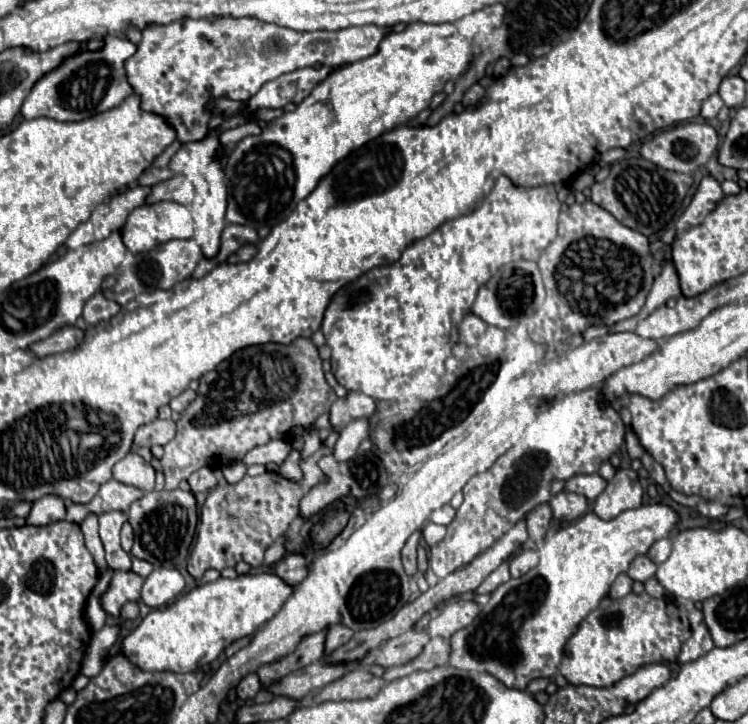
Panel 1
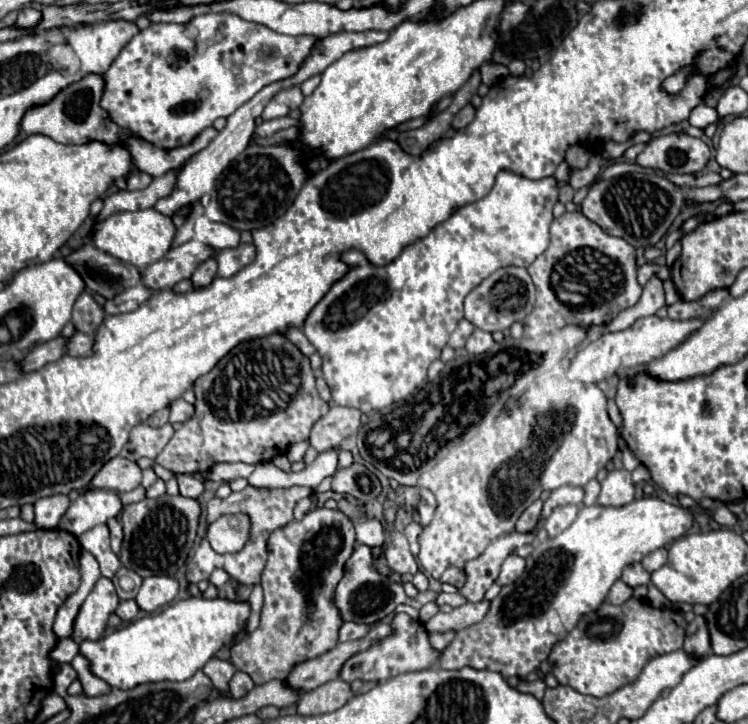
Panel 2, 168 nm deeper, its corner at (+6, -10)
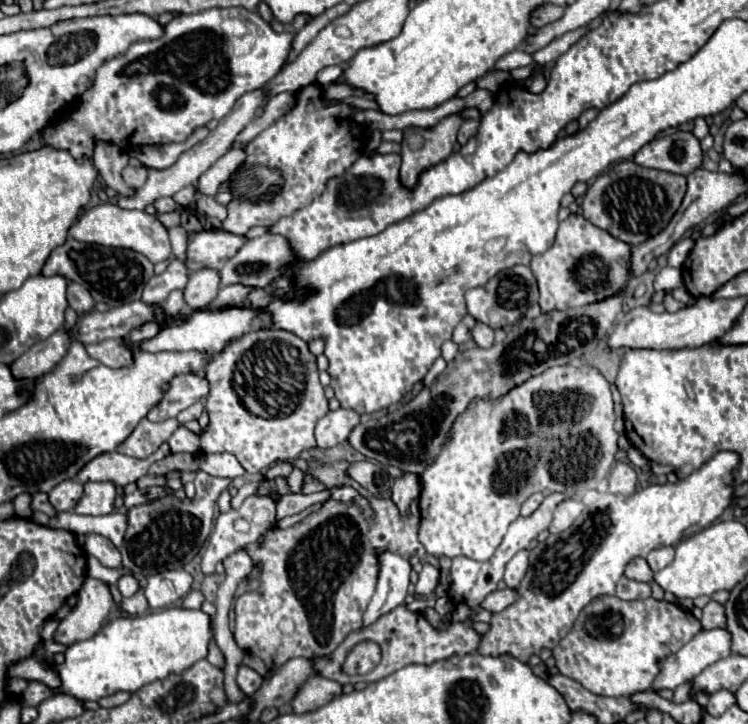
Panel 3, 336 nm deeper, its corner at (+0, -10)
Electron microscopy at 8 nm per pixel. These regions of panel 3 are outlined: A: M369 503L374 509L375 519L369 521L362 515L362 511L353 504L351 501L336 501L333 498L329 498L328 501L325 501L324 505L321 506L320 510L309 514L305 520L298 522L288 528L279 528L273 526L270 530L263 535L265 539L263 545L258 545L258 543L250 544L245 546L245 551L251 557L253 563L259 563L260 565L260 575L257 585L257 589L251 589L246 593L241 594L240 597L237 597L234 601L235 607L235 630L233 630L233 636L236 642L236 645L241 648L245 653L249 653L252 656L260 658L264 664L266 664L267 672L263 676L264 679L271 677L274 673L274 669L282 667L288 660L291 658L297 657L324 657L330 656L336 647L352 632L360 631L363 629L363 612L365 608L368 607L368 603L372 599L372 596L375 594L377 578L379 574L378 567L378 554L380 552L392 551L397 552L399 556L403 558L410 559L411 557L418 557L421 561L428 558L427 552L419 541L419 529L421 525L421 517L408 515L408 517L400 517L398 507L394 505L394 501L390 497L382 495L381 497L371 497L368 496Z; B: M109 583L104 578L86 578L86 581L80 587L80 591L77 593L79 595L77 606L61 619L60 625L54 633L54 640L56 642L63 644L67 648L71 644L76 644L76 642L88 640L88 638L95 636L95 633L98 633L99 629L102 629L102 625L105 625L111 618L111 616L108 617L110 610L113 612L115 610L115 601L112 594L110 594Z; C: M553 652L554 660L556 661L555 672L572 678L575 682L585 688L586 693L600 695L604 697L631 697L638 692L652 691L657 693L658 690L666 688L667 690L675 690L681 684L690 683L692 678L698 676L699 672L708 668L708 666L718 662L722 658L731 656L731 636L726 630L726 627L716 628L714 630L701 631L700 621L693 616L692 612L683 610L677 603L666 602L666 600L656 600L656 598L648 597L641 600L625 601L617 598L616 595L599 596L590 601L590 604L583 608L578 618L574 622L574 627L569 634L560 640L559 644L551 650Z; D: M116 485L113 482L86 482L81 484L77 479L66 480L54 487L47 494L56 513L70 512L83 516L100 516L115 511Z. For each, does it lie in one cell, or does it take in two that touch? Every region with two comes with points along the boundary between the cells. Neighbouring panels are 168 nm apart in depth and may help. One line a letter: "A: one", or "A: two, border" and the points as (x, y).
A: one
B: one
C: two, border (700, 631), (674, 653), (665, 655), (658, 662), (658, 671), (652, 680), (649, 690)
D: two, border (83, 485), (82, 495), (73, 507), (73, 510)

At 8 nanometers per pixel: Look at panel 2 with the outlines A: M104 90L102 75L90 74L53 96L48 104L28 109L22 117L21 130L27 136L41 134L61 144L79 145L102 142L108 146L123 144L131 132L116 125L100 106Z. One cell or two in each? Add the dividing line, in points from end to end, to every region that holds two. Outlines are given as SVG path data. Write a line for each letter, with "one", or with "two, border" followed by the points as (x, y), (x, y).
A: one

